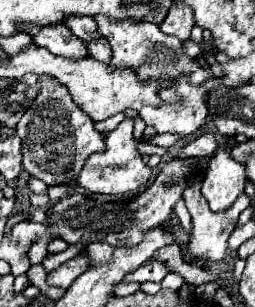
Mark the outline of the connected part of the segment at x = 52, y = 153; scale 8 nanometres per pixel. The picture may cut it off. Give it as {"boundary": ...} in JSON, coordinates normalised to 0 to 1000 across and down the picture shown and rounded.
{"boundary":[[[180,244],[157,251],[157,303],[71,394],[63,440],[86,453],[94,550],[180,603],[290,596],[314,544],[329,544],[329,518],[408,492],[408,440],[369,420],[369,394],[329,381],[329,362],[282,329],[259,283]]]}

